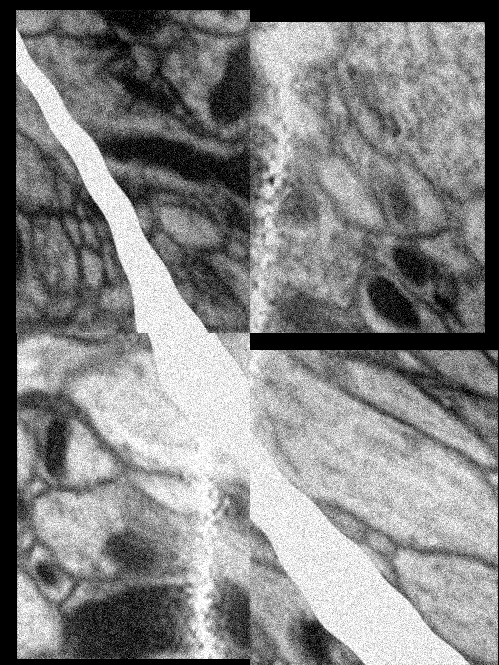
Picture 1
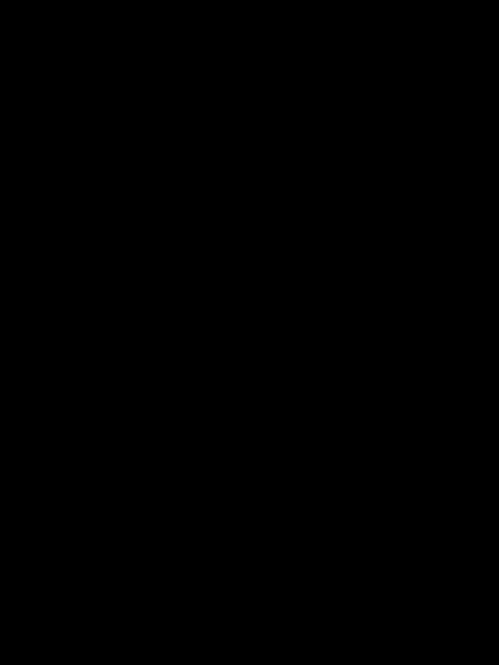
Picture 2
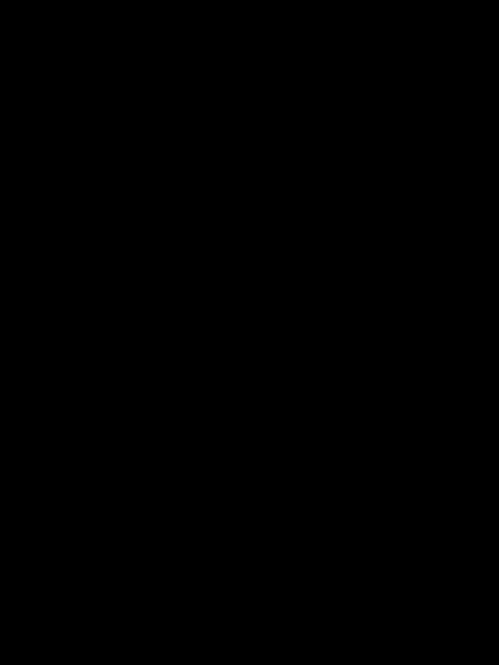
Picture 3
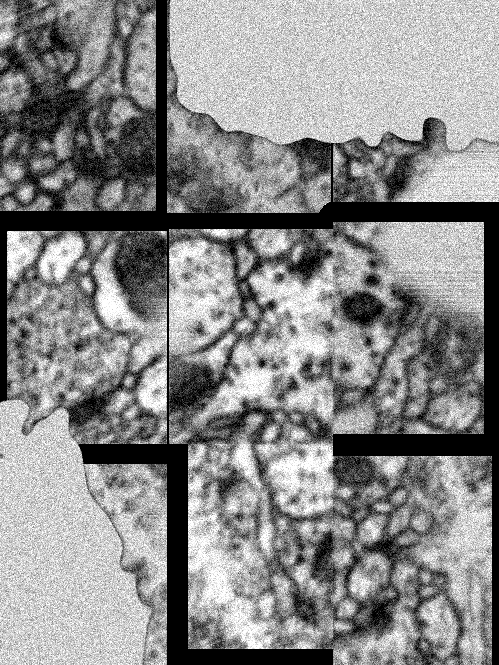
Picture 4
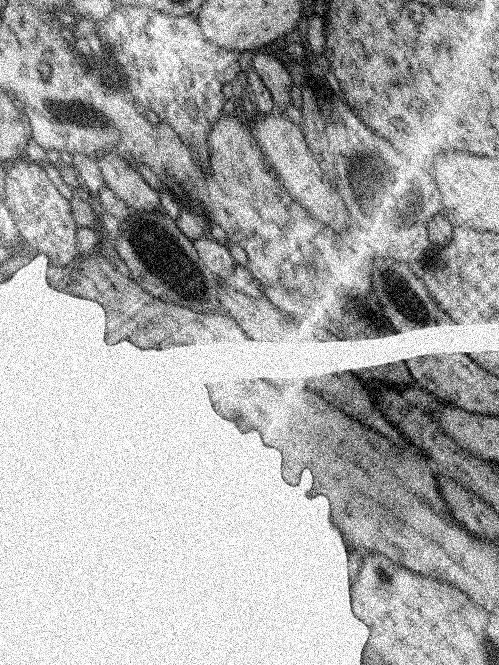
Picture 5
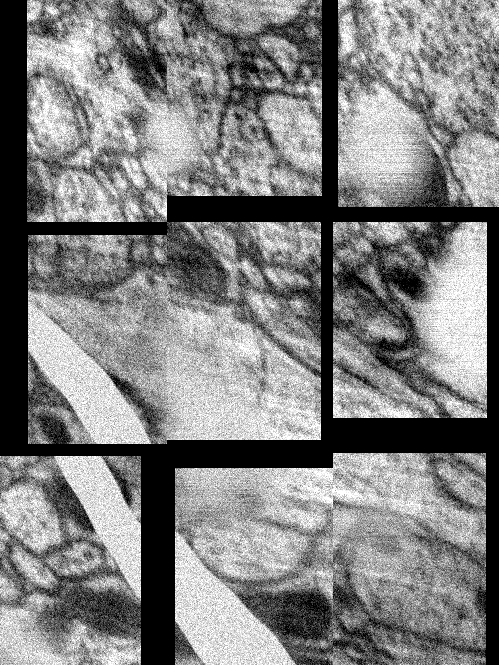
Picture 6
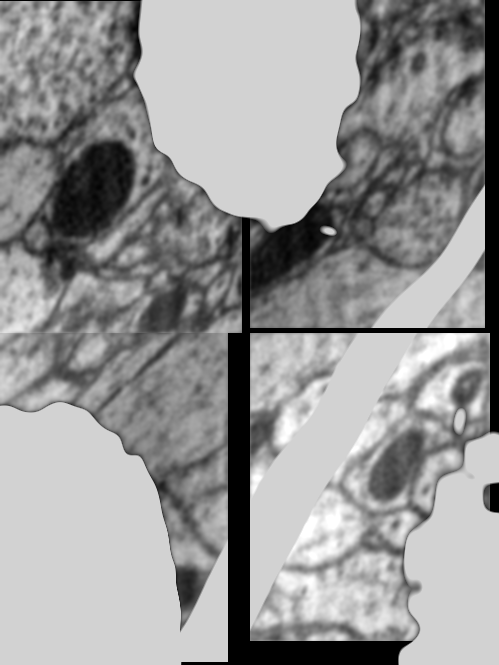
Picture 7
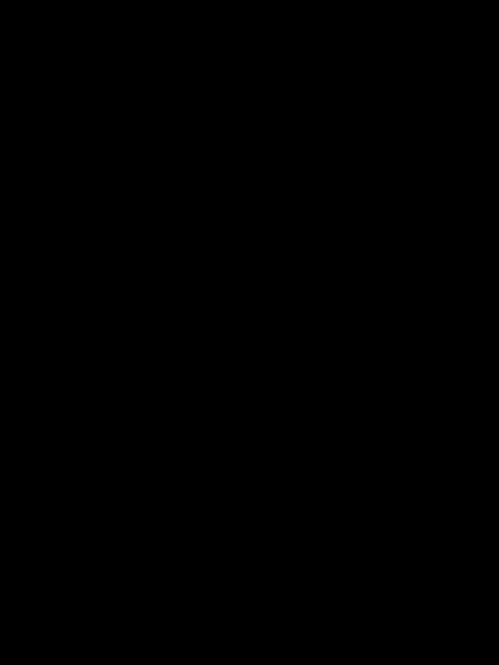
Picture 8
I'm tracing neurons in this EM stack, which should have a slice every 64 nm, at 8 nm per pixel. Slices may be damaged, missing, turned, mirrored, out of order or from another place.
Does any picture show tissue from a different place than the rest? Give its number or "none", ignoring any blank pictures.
4

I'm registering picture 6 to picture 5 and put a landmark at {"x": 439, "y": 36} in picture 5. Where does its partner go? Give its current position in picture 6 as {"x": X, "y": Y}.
{"x": 471, "y": 1}

